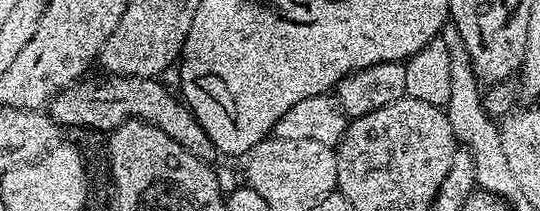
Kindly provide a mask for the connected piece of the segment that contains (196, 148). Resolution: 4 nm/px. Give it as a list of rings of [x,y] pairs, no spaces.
[[[116,74],[110,75],[108,78],[109,80],[89,80],[86,79],[84,82],[76,82],[70,84],[68,88],[62,89],[61,92],[57,93],[56,96],[53,97],[52,100],[49,101],[47,105],[47,114],[53,119],[54,124],[58,126],[64,126],[66,124],[70,130],[76,130],[78,128],[97,128],[100,132],[104,132],[106,134],[113,131],[114,128],[117,128],[124,120],[145,120],[149,124],[155,125],[156,128],[159,130],[163,130],[163,134],[167,134],[167,138],[171,138],[175,142],[179,142],[179,146],[183,146],[186,150],[188,150],[191,154],[195,154],[195,158],[199,158],[200,160],[204,160],[206,162],[213,162],[213,159],[219,156],[216,146],[213,145],[211,142],[211,138],[207,138],[207,134],[203,130],[203,126],[201,125],[198,113],[193,113],[194,110],[188,103],[185,102],[184,99],[178,98],[176,100],[175,97],[172,96],[171,93],[168,92],[167,89],[164,88],[163,85],[160,83],[162,82],[160,79],[157,78],[142,78],[139,76],[119,76]]]

